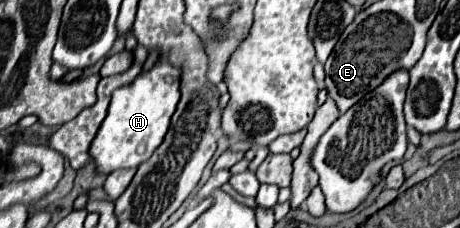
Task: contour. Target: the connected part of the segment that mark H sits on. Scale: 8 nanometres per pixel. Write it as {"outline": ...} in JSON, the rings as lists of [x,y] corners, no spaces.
{"outline":[[[159,58],[159,62],[155,62],[151,70],[141,72],[135,82],[115,90],[109,104],[109,114],[91,144],[91,158],[99,172],[109,174],[119,168],[137,168],[157,150],[165,138],[165,132],[169,130],[171,116],[181,96],[179,80],[181,70],[167,58]]]}

